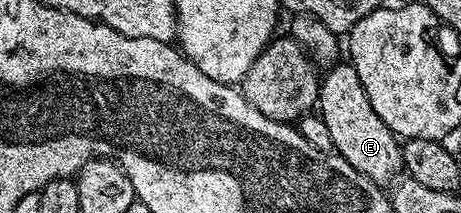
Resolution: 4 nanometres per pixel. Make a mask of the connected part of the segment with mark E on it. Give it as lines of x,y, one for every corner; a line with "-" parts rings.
336,64
322,75
319,84
317,113
325,120
329,136
335,145
334,153
339,154
357,172
361,172
370,182
391,184
400,177
403,170
403,148
400,139
373,112
365,88
361,88
361,76
350,64

